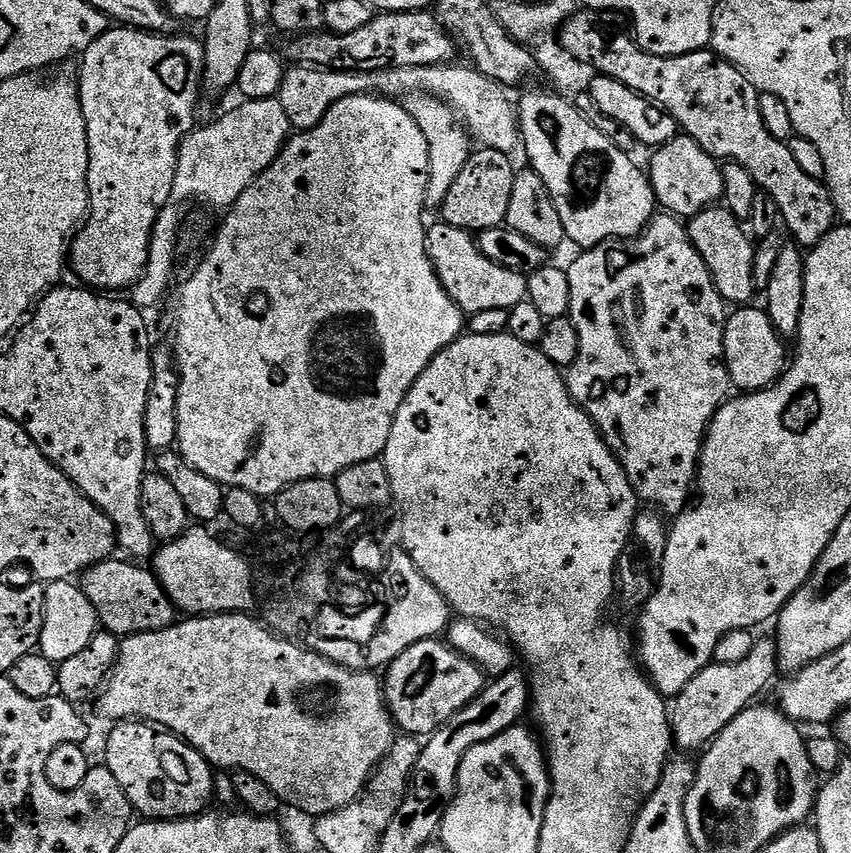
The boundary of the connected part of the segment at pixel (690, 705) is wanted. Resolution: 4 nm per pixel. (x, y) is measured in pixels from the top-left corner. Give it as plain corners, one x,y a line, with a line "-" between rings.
772,638
757,639
754,650
750,650
750,655
742,658
742,662
713,662
705,666
701,672
694,674
694,678
690,678
690,682
686,682
686,690
682,690
671,701
670,719
675,747
681,748
684,754
707,749
722,734
722,730
726,730
726,726
738,718
738,714
759,701
756,699
771,686
772,679
779,672
780,659
775,639

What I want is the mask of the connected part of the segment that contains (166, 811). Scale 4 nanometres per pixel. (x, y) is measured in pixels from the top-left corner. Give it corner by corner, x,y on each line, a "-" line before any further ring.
126,720
113,728
116,729
108,736
103,763
110,774
118,778
118,786
122,786
126,798
139,815
141,812
141,817
149,820
183,820
199,816
213,803
214,769
199,748
147,722

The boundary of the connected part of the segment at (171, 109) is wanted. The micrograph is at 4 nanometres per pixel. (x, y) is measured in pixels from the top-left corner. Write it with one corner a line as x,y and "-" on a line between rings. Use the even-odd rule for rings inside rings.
112,26
99,36
85,52
80,64
80,101
82,114
86,118
86,138
88,139
88,210
89,213
76,235
70,241
70,272
77,276
81,285
104,294
119,293
119,288
131,290
148,271
148,259
152,253
152,231
160,217
160,211
169,207
176,181
176,167
180,142
185,135
197,127
196,107
200,104
200,88
204,84
204,46
199,39
191,40
185,34
157,34
141,32
139,28

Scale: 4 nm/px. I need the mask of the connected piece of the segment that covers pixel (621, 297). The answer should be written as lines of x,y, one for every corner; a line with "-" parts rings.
657,214
652,217
643,232
639,236
630,240
606,240
602,244
596,245
594,248
581,251
580,257
573,262
572,265
567,265
566,271
570,278
570,310
568,316
570,317
572,324
578,334
578,352
577,357
574,358
574,362
566,369
566,379
568,381
568,389
570,394
576,399
576,404
579,408
584,410
584,413
592,419
596,424
596,428
600,432
601,438
606,442
606,446
610,451
615,454
618,458
618,462
622,466
622,470
626,474
626,478
630,482
630,486
636,492
637,501
646,503
645,505
651,506
653,509
659,510
665,517
676,518
684,511
685,508
689,507
690,499
688,495
693,495
694,492
694,481
696,478
696,470
700,462
700,448
704,444
704,433
708,430
708,424
714,418
714,414
718,409
723,406
725,400
729,399
730,393
733,391
732,379
728,373
728,367
724,361
724,326
726,323
726,305
724,299
718,294
718,290
714,286
714,278
710,274
710,270
706,266
706,262
702,262
702,254
698,254
698,250
690,242
688,237
688,229
677,217
671,214

